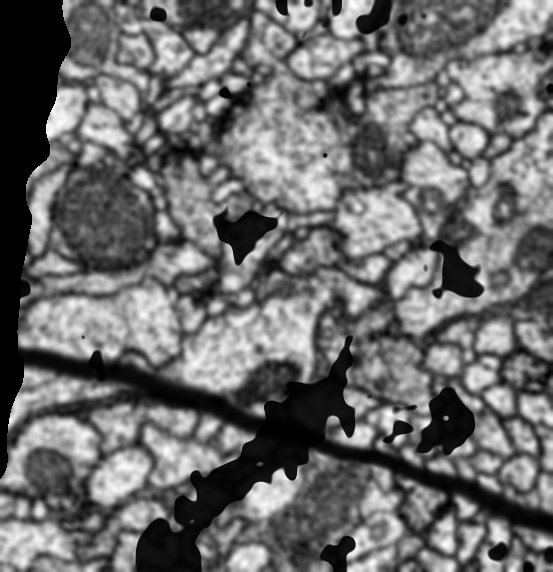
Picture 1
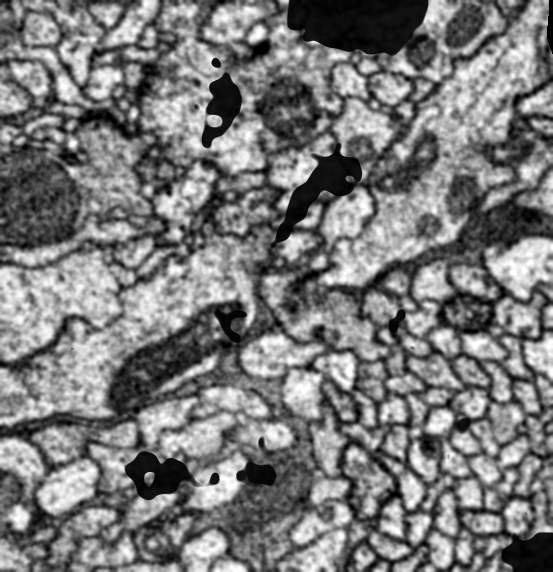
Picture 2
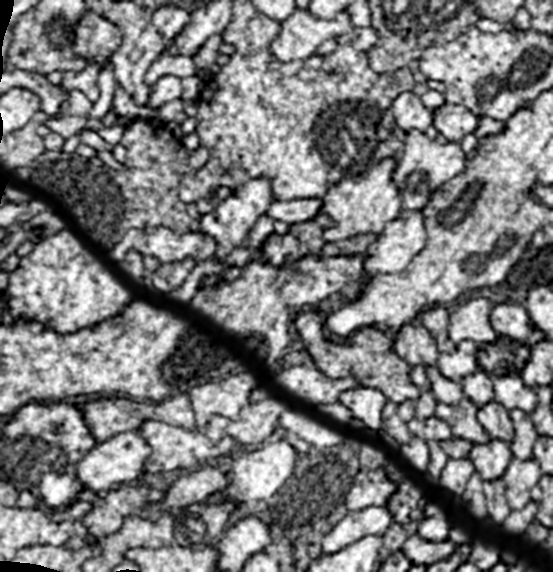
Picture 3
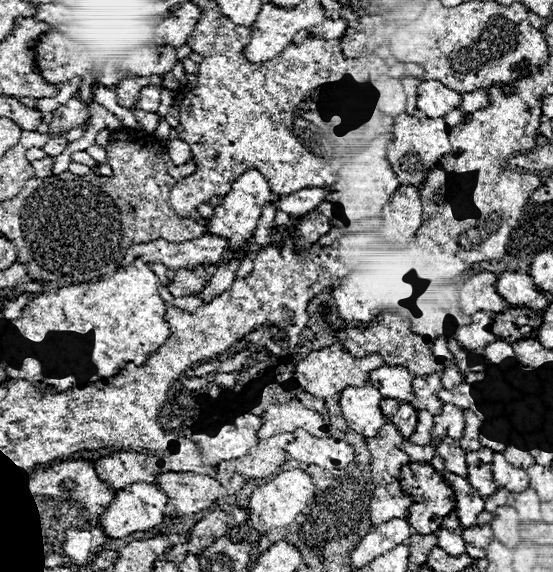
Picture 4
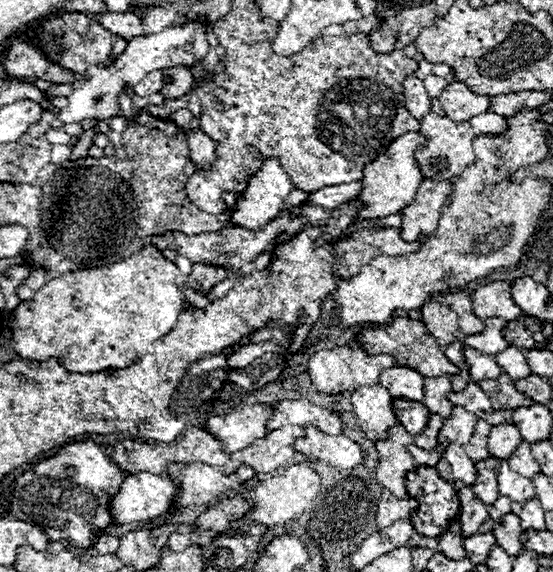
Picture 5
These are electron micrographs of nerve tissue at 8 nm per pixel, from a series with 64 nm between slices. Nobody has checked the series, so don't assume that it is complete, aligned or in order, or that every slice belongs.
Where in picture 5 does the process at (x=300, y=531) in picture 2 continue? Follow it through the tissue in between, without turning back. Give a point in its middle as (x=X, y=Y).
(x=381, y=542)

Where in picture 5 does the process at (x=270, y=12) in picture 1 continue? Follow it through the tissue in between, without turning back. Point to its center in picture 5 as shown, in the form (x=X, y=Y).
(x=275, y=0)

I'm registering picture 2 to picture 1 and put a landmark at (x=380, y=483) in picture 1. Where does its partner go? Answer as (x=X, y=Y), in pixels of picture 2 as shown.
(x=323, y=470)

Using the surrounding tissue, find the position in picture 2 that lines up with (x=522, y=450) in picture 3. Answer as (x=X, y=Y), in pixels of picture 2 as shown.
(x=502, y=394)

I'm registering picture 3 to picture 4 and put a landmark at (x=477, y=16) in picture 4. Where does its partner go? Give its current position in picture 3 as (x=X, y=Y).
(x=512, y=44)

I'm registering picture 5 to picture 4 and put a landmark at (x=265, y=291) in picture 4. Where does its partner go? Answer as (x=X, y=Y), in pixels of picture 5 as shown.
(x=278, y=286)

